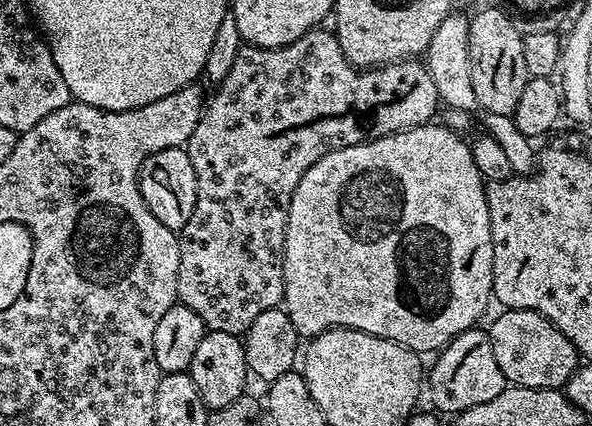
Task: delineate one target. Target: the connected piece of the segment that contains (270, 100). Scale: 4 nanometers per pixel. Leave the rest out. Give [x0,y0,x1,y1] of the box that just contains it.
[177,27,439,335]

